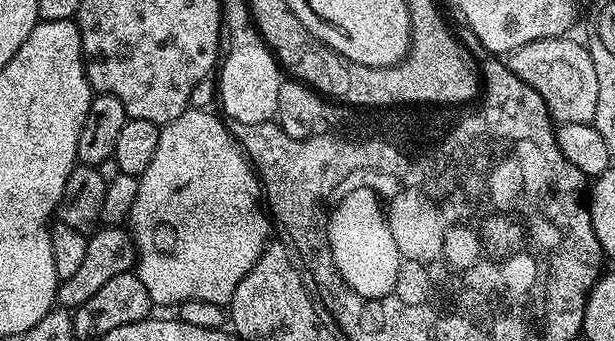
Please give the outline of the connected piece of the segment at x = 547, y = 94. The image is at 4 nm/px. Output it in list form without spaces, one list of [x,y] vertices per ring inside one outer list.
[[[568,36],[545,38],[510,52],[507,64],[520,82],[537,89],[556,124],[594,122],[599,88],[593,59],[589,56],[586,44],[577,43]]]

